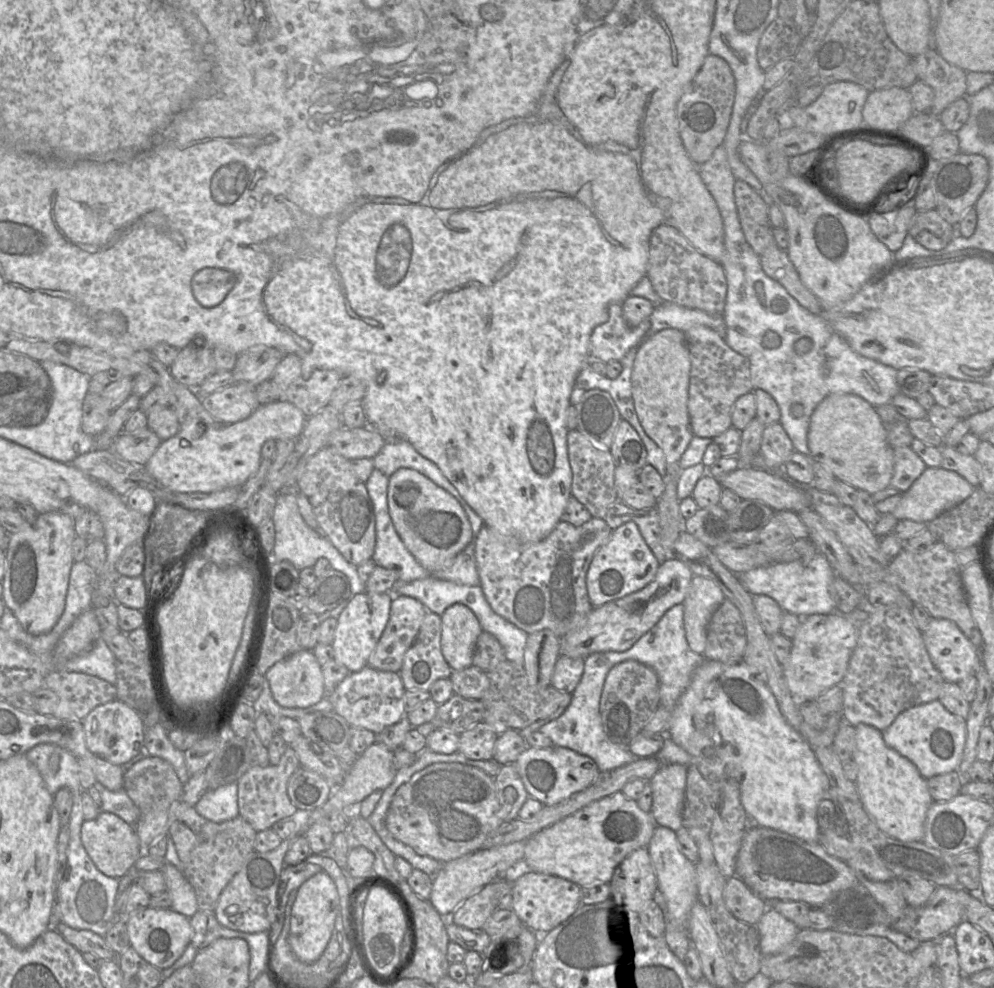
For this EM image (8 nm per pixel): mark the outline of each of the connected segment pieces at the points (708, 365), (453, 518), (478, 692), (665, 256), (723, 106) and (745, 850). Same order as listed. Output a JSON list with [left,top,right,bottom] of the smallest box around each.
[[685,325,754,438],[388,468,472,572],[449,665,490,699],[646,224,728,314],[677,54,735,165],[735,826,859,909]]

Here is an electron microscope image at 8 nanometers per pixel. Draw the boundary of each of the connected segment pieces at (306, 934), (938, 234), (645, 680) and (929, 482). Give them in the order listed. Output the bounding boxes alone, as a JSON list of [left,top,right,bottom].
[[288,871,338,964],[908,209,957,251],[600,660,660,746],[891,467,974,523]]

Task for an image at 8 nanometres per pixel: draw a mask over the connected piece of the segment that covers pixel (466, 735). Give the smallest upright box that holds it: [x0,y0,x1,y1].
[458,722,497,760]

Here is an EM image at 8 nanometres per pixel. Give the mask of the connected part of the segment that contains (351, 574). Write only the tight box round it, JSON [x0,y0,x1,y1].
[271,486,366,595]

